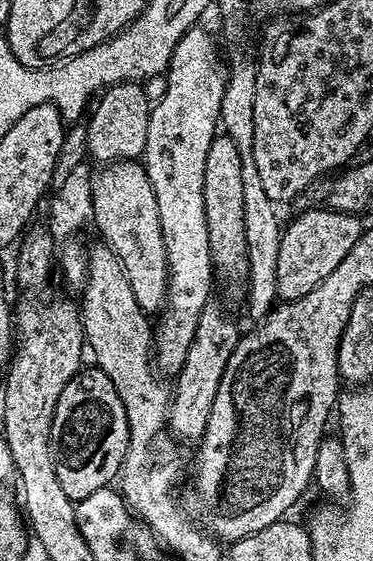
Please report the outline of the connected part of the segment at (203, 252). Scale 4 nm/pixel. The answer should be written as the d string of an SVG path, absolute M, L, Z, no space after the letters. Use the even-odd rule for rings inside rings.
M196 25L188 29L183 34L181 41L177 41L177 49L173 49L171 64L167 66L165 80L167 84L163 87L163 96L154 100L151 116L149 117L149 137L145 137L145 149L141 156L141 162L147 169L147 176L153 185L153 193L157 197L157 213L161 213L161 237L165 237L165 257L167 258L167 302L163 305L163 310L158 312L157 322L153 327L153 363L160 372L168 371L171 377L178 376L179 371L185 365L185 355L189 353L189 345L193 345L193 337L197 333L197 321L201 317L203 308L207 306L211 295L211 282L217 279L215 265L209 249L209 229L205 221L205 156L209 153L209 145L213 145L217 132L220 130L219 114L221 113L221 97L227 88L227 70L225 59L219 56L219 47L215 44L215 39L203 28L203 25Z

